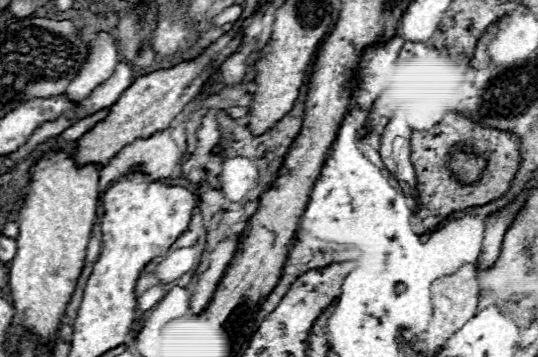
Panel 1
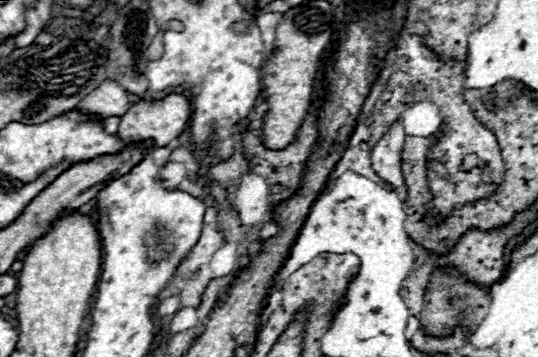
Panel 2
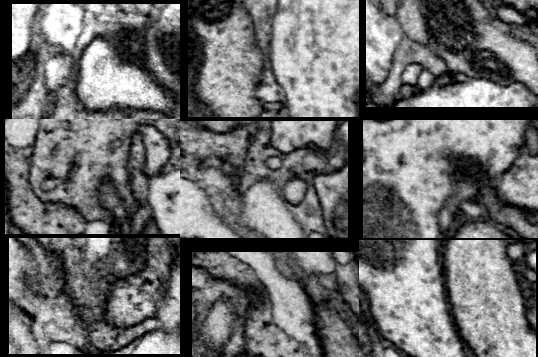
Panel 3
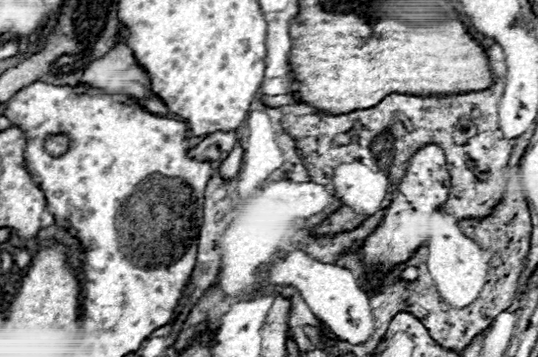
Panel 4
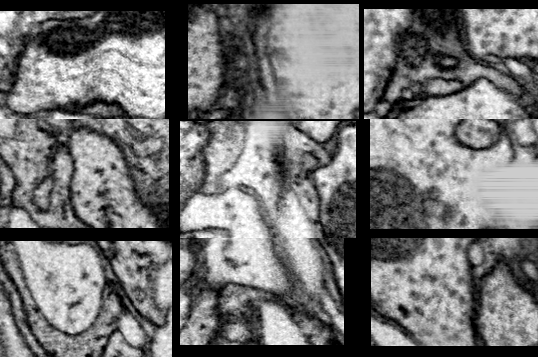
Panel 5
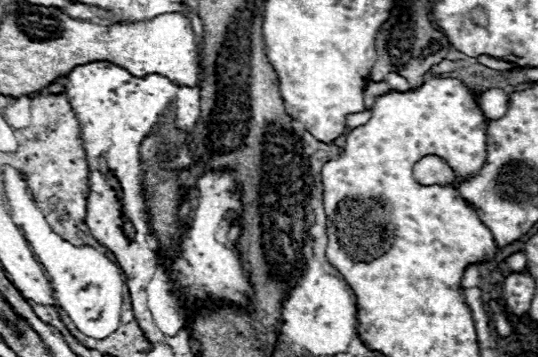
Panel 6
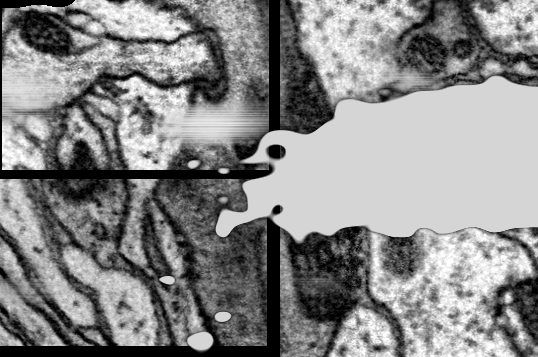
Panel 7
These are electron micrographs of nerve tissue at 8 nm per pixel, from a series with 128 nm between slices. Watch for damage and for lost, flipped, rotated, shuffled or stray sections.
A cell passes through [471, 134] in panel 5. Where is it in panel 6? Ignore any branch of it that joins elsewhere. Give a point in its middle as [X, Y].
[430, 171]

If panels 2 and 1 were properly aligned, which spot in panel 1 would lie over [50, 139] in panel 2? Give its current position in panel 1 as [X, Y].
[53, 116]

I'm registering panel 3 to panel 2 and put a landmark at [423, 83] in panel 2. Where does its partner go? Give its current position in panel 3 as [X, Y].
[120, 81]

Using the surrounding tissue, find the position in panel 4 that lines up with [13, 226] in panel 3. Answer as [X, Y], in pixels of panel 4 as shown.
[525, 212]

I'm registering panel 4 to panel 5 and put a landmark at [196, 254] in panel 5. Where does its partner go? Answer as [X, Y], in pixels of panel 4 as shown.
[323, 256]

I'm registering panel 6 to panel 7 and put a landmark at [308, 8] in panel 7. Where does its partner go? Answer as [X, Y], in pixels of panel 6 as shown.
[275, 0]

